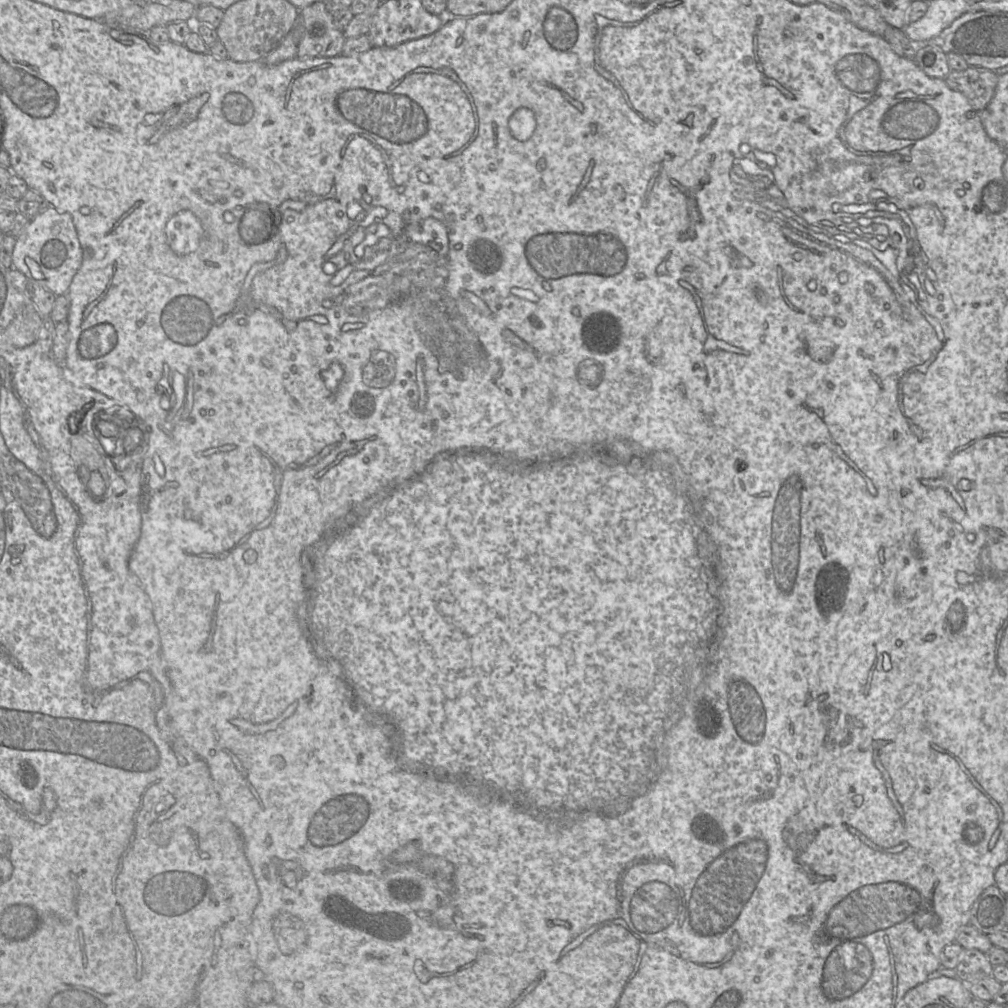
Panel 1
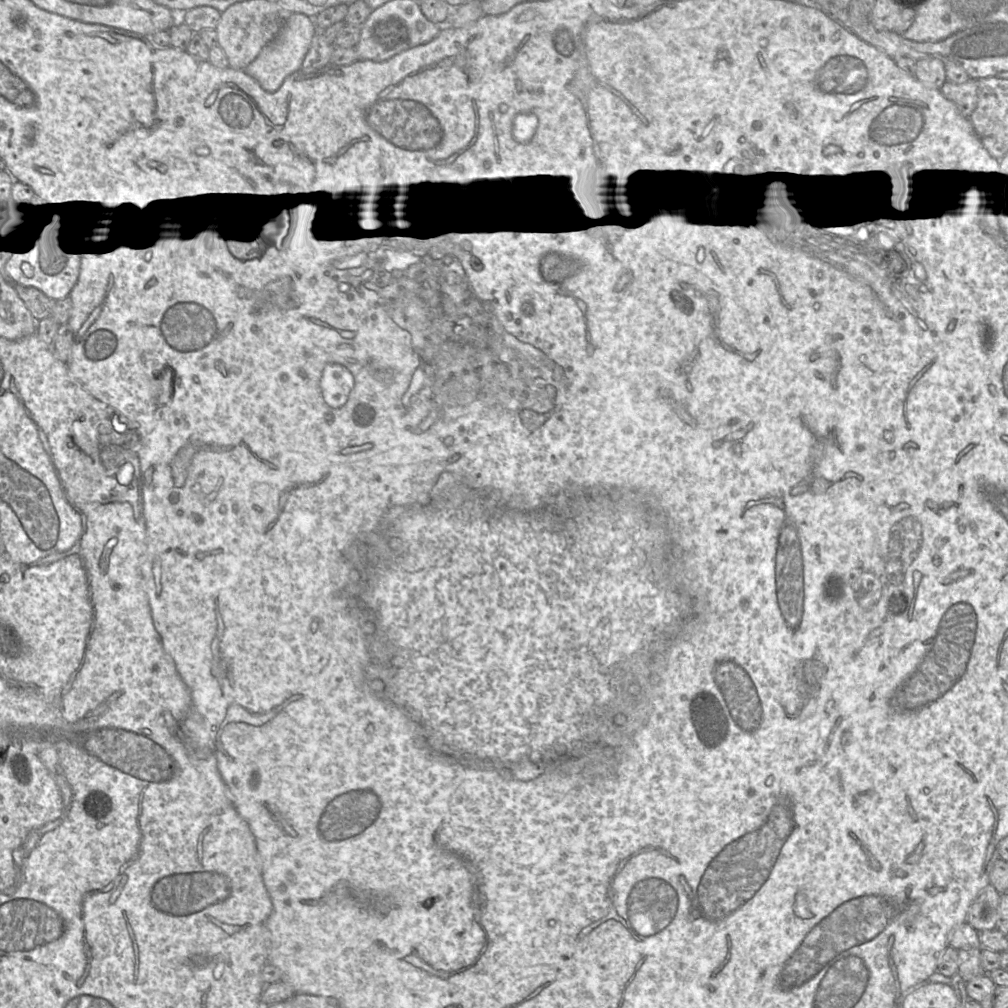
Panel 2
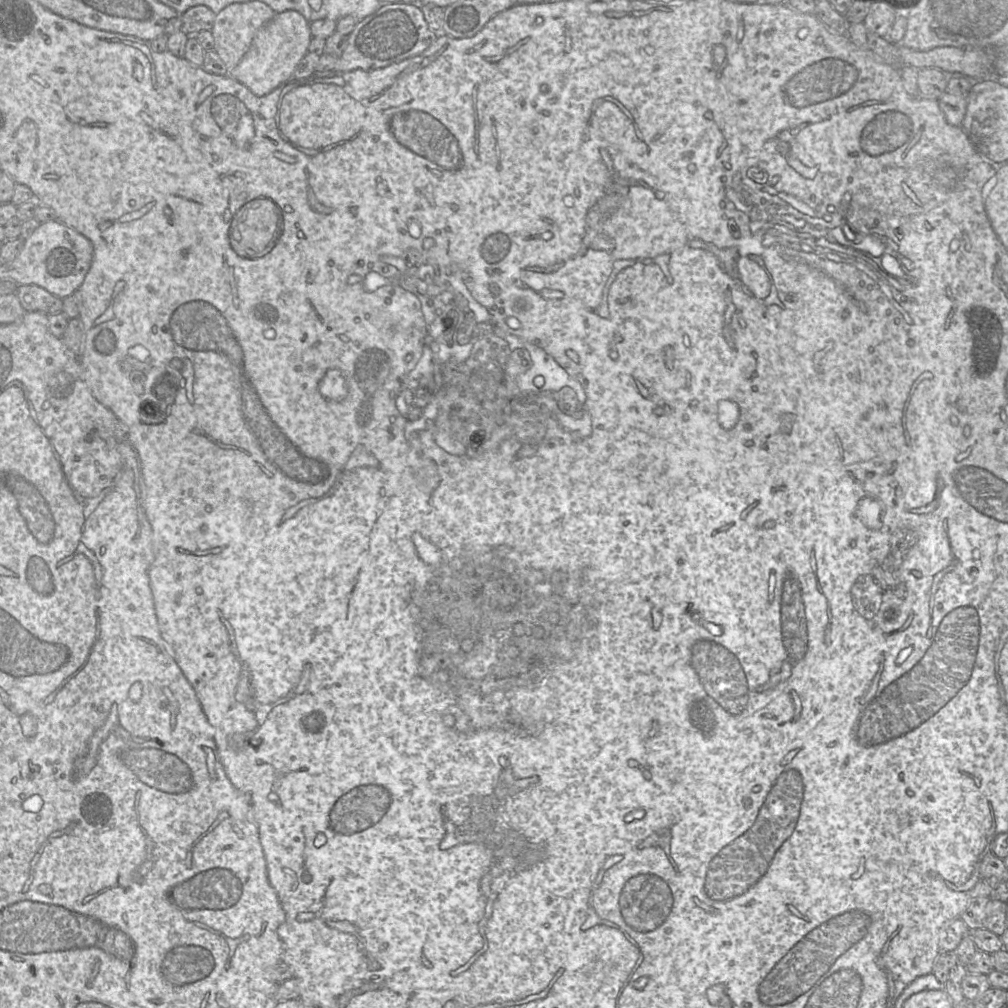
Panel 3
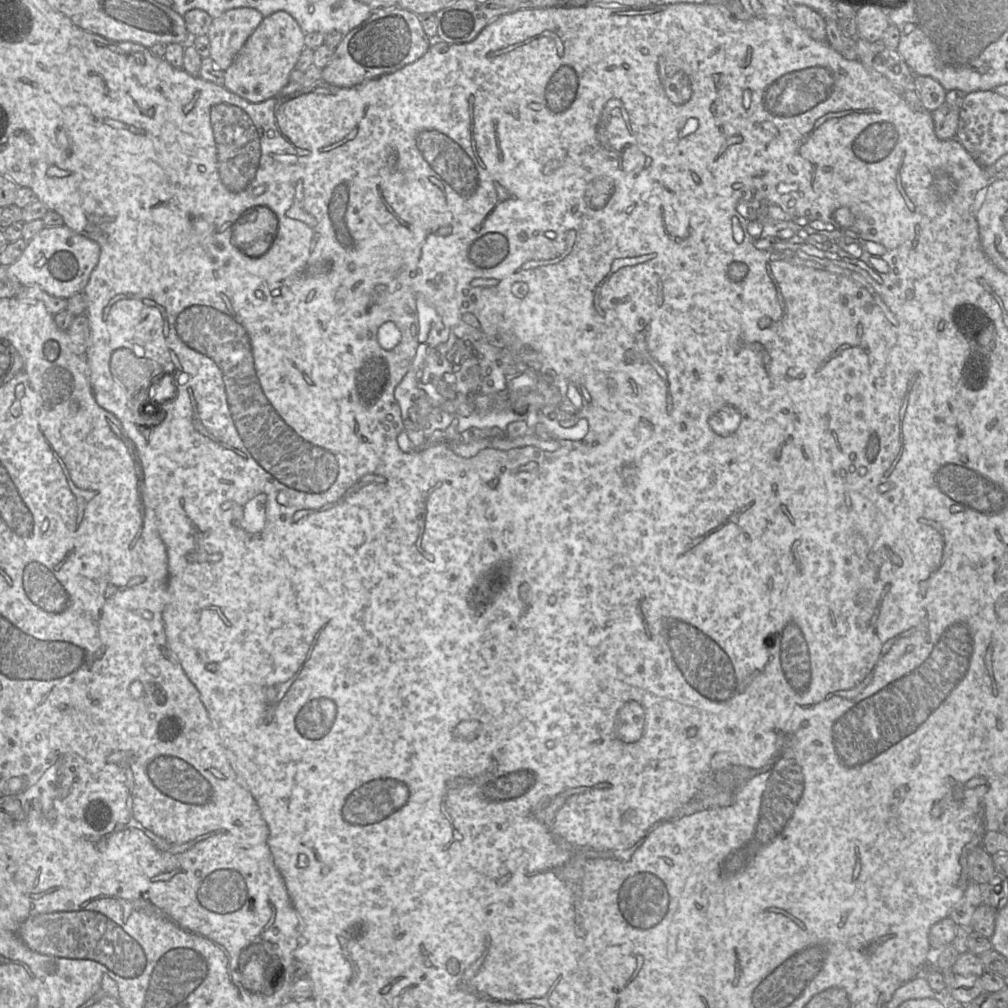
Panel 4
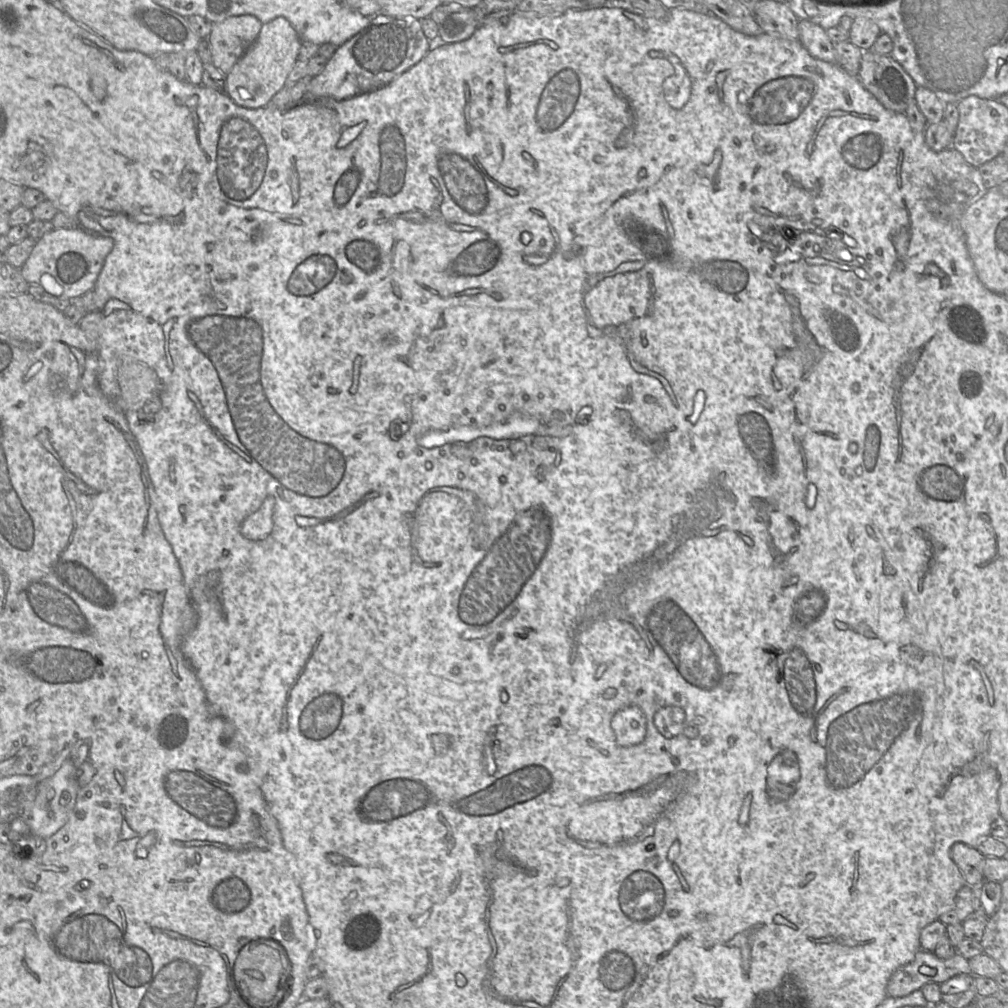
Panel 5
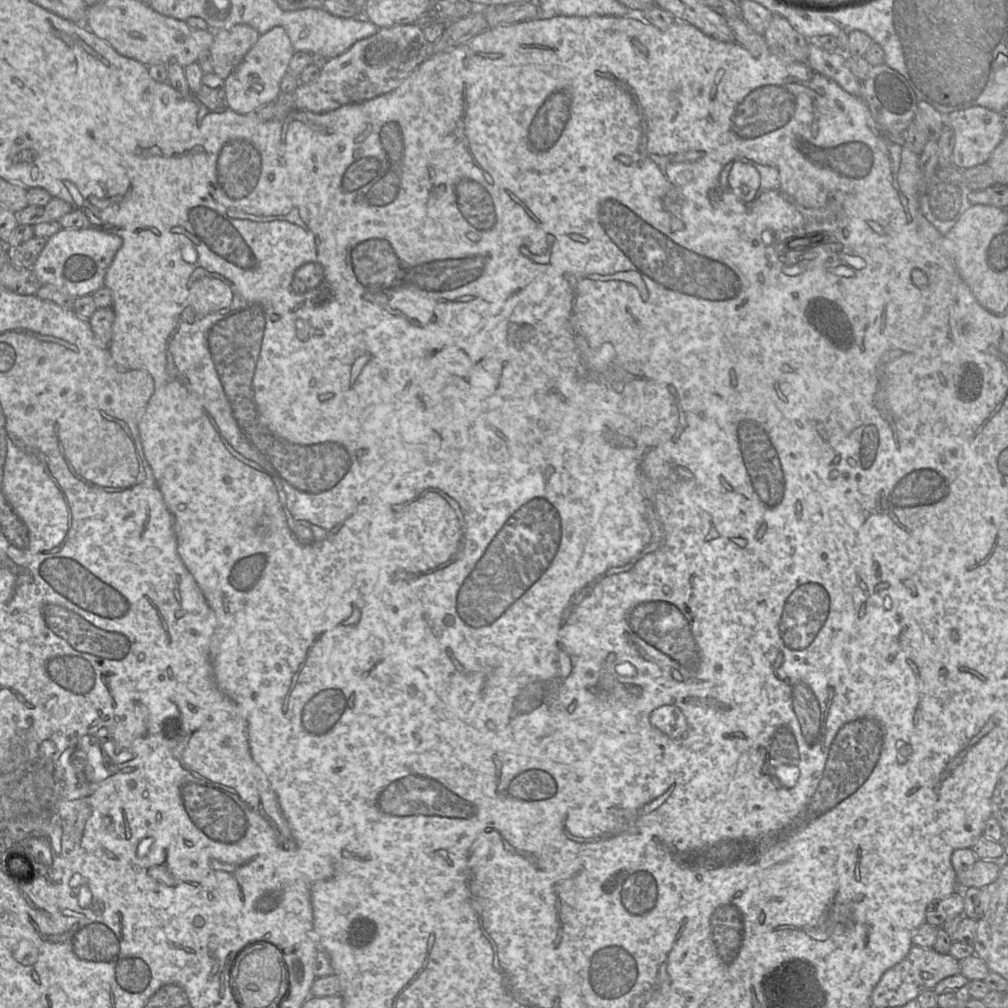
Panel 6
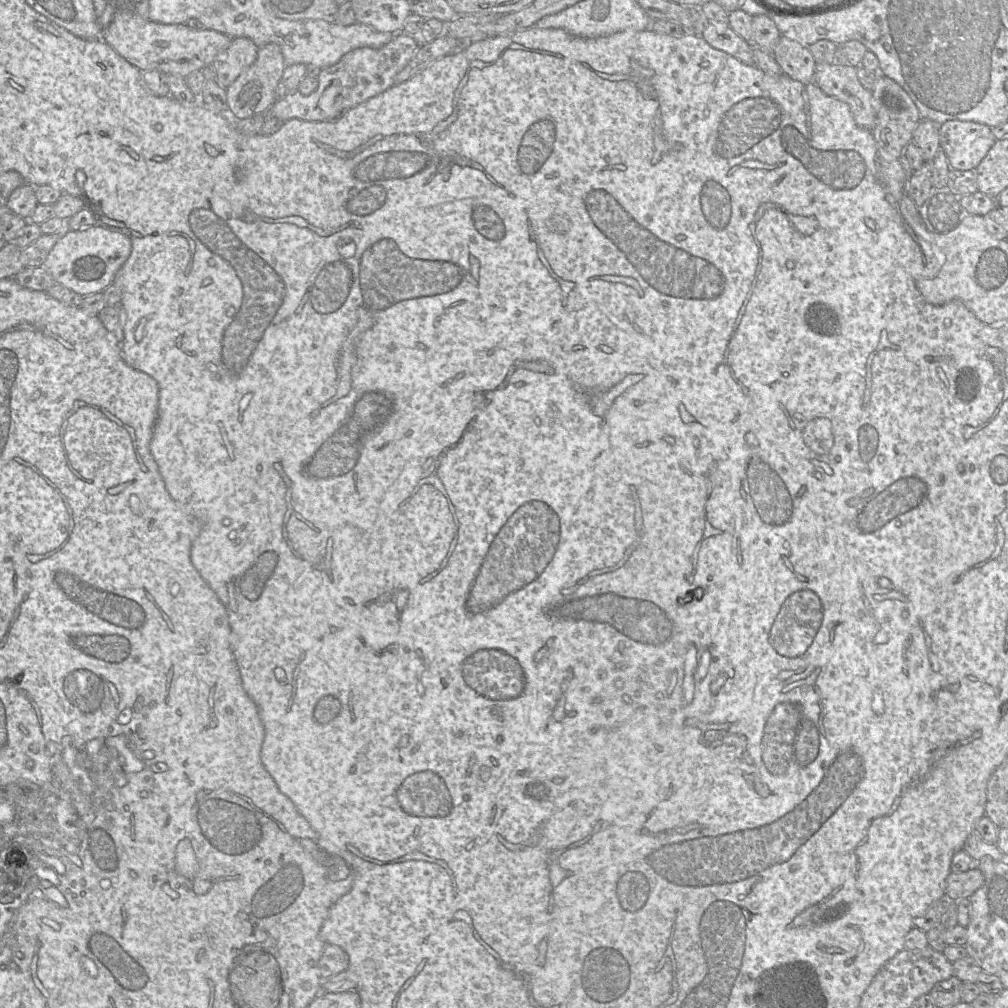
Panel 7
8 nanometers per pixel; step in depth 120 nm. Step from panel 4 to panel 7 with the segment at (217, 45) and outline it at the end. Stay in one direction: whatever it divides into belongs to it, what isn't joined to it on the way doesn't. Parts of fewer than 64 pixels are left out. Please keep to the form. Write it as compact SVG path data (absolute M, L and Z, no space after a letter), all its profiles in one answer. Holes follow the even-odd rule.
M246 37L232 38L229 46L213 61L216 81L227 88L257 59L258 47Z

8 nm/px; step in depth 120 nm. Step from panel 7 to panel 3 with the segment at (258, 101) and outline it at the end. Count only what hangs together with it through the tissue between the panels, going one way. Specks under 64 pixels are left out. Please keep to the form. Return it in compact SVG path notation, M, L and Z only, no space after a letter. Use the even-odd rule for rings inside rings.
M295 10L278 13L257 31L249 50L228 75L248 87L254 95L265 96L293 78L297 65L308 53L311 40L310 22L302 14Z

